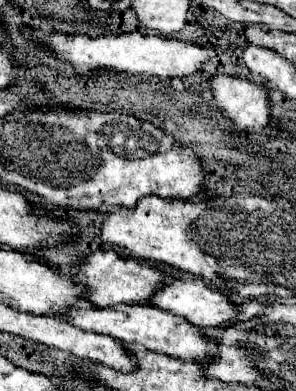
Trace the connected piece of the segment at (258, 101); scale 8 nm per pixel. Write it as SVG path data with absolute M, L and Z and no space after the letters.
M215 76L209 80L209 90L217 106L239 128L261 128L269 124L271 102L269 90L263 84L233 76Z

